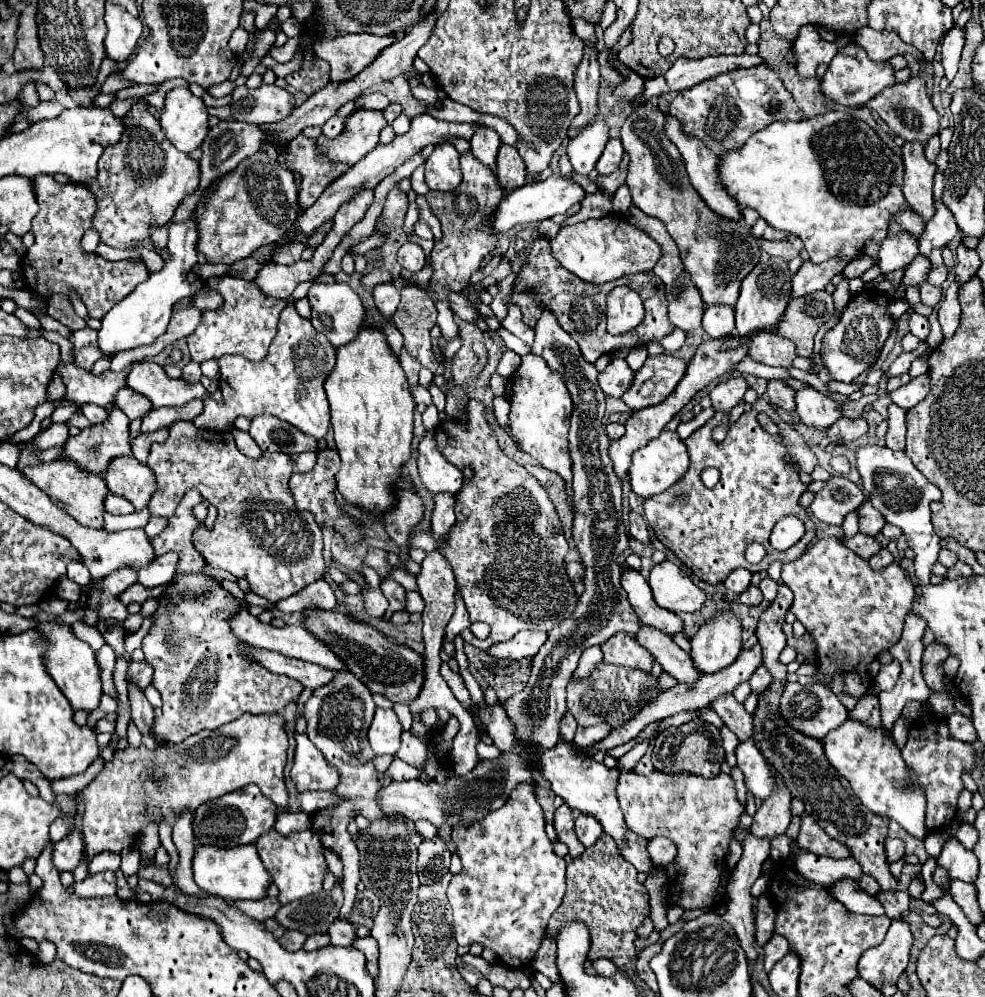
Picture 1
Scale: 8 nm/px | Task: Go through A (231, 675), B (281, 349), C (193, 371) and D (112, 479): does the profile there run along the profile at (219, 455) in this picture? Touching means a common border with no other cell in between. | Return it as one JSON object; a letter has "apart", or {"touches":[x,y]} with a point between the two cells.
{"A":{"touches":[184,496]},"B":{"touches":[207,429]},"C":"apart","D":{"touches":[155,480]}}

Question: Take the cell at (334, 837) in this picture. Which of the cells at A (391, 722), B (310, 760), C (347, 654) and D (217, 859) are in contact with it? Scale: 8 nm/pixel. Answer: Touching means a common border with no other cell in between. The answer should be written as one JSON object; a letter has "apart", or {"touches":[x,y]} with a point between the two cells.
{"A":{"touches":[367,733]},"B":{"touches":[324,759]},"C":{"touches":[359,680]},"D":"apart"}

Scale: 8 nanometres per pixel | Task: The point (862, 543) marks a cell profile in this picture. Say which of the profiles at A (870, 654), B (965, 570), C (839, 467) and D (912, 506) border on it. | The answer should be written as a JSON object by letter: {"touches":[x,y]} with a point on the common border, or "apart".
{"A":{"touches":[852,550]},"B":"apart","C":"apart","D":"apart"}

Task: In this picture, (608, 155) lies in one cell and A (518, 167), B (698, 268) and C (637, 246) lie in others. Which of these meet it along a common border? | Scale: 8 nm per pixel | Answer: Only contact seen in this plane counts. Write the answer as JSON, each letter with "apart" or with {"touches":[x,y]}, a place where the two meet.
{"A":"apart","B":{"touches":[622,145]},"C":"apart"}

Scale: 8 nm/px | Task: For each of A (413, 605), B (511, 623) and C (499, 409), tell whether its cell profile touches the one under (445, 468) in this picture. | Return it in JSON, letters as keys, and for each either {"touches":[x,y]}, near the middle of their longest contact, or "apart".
{"A":"apart","B":{"touches":[445,457]},"C":"apart"}

